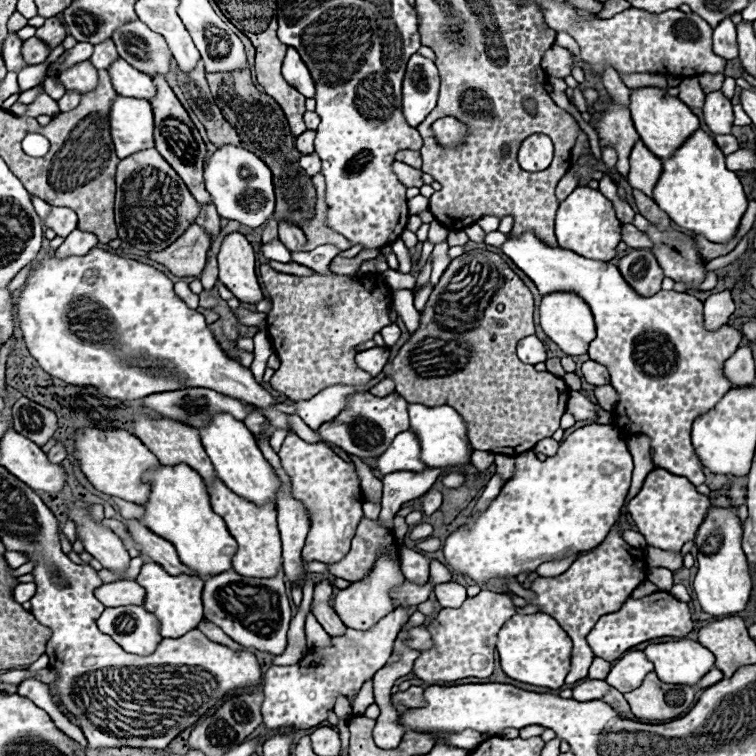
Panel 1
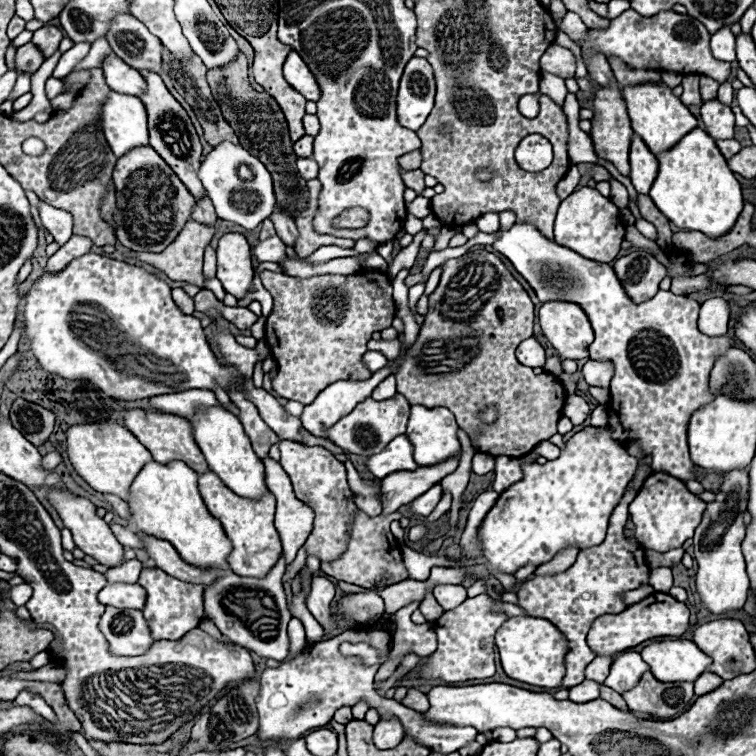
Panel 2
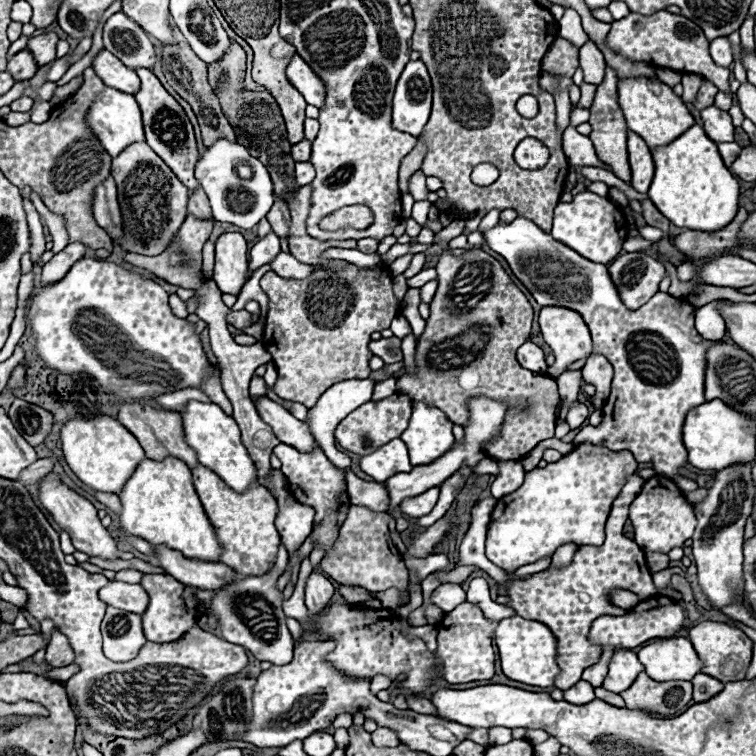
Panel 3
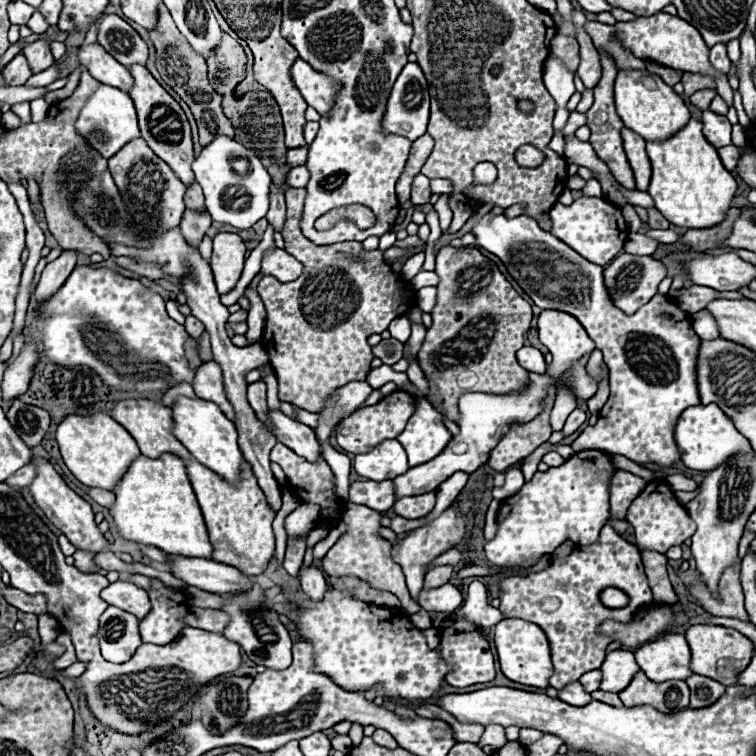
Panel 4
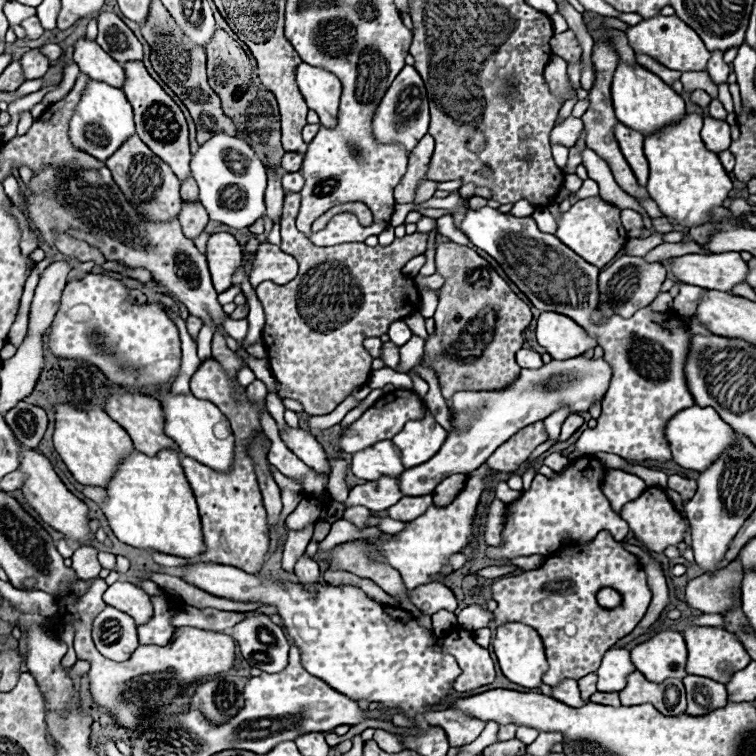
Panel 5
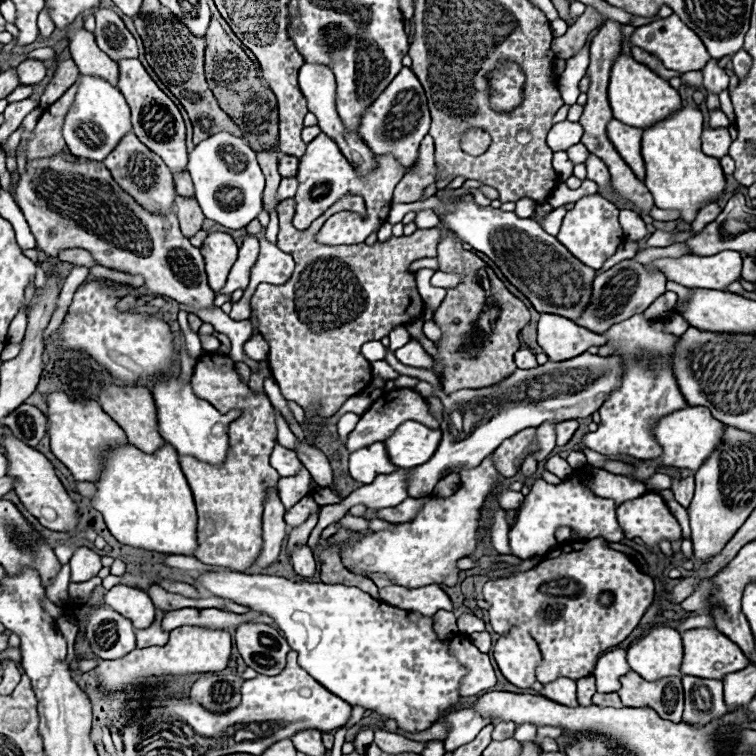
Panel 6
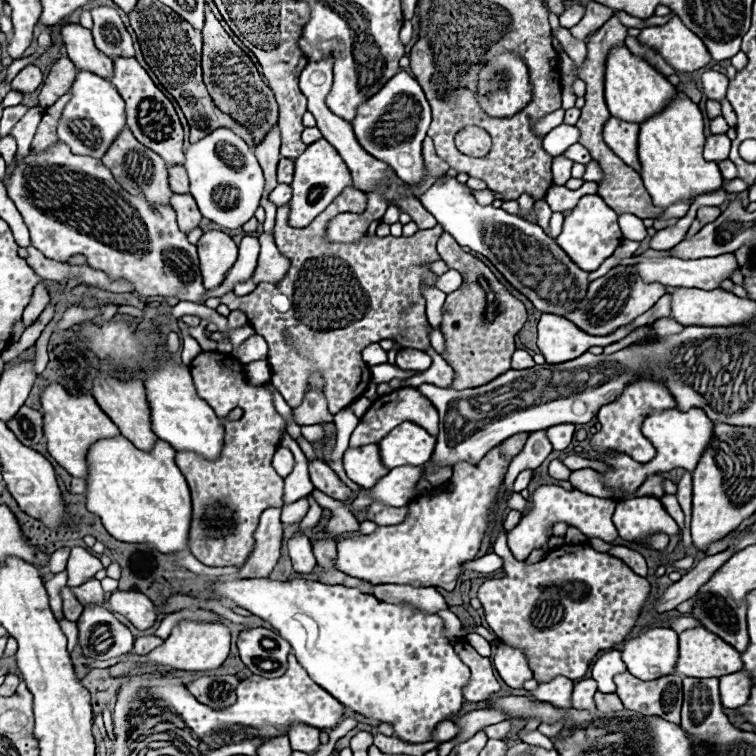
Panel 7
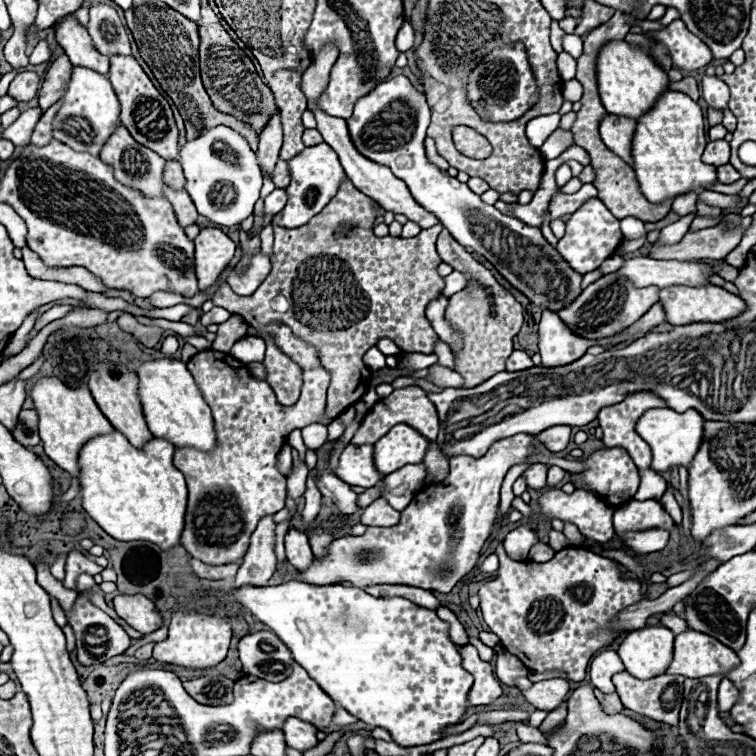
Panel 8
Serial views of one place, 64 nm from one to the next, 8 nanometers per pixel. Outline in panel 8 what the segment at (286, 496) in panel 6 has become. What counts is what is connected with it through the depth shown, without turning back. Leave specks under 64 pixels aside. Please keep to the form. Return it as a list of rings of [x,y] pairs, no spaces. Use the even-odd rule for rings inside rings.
[[[292,450],[292,456],[294,456],[294,460],[296,460],[296,470],[294,470],[294,474],[288,478],[288,496],[300,498],[300,496],[304,494],[304,490],[306,490],[308,468],[306,468],[304,462],[298,460],[298,452],[296,452],[296,450]]]

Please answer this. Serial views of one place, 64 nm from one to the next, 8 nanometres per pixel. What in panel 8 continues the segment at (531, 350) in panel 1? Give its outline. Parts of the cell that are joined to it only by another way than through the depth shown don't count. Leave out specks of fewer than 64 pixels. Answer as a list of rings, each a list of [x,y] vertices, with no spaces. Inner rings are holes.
[[[514,350],[510,354],[510,358],[506,360],[506,372],[518,372],[518,370],[526,370],[530,366],[534,366],[534,364],[532,364],[530,356],[522,350]]]

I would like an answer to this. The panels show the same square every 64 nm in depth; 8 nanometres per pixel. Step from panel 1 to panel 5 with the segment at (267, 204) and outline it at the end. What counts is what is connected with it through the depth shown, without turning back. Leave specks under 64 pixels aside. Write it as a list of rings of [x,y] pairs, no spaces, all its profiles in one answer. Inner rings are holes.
[[[216,134],[204,142],[192,156],[190,170],[200,188],[200,202],[206,208],[210,220],[226,224],[230,228],[248,228],[260,216],[264,216],[264,190],[266,190],[266,168],[254,154],[254,150],[236,136]],[[244,162],[242,172],[234,172],[232,164]]]

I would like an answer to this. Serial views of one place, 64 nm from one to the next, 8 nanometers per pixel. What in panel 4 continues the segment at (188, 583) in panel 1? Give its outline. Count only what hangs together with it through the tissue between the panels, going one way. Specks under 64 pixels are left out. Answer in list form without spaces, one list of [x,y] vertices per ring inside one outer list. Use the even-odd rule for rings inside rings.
[[[152,580],[152,590],[148,594],[152,610],[140,622],[140,636],[142,642],[162,646],[172,642],[178,636],[178,632],[184,628],[182,618],[188,614],[190,604],[186,594],[168,588],[158,580]]]

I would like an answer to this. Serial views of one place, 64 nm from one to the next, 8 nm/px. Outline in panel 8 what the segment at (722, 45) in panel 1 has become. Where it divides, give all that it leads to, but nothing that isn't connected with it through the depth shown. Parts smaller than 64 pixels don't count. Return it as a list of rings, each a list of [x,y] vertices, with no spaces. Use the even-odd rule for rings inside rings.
[[[704,76],[702,78],[702,98],[706,100],[706,104],[714,110],[724,110],[728,106],[728,98],[730,98],[730,90],[728,86],[718,80],[716,76]]]

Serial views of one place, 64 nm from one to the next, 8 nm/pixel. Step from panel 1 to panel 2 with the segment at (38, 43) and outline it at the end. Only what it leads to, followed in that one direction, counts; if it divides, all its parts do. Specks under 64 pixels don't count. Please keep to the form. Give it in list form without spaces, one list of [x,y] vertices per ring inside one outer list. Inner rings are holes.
[[[24,44],[22,48],[16,50],[16,56],[14,56],[14,70],[18,74],[32,74],[40,68],[40,64],[44,62],[42,58],[42,52],[32,44]]]

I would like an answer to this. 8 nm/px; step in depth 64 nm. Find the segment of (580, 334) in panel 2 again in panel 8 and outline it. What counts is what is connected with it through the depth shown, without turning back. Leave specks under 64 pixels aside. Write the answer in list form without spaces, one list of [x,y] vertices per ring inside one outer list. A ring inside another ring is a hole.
[[[542,310],[542,320],[540,320],[540,356],[542,356],[542,364],[546,368],[554,368],[554,366],[566,366],[574,360],[578,360],[586,348],[600,344],[606,346],[614,339],[602,338],[602,340],[586,340],[580,338],[576,334],[572,334],[572,330],[558,318],[556,312],[552,310]]]

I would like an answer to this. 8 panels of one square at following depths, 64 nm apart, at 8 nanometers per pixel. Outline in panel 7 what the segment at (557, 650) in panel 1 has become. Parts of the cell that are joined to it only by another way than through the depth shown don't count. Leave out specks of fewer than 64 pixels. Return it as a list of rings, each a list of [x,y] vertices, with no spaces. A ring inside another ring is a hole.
[[[498,644],[496,654],[494,654],[494,666],[496,666],[500,678],[510,688],[522,688],[524,680],[532,678],[532,670],[528,668],[524,652],[518,648],[512,648],[508,644]]]

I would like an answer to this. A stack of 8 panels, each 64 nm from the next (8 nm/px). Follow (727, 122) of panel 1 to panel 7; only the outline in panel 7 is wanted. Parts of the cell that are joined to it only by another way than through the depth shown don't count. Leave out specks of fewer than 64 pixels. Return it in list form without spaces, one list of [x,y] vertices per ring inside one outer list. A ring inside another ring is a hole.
[[[726,134],[720,136],[708,136],[704,144],[704,158],[710,162],[722,162],[728,158],[730,152],[730,140]]]

